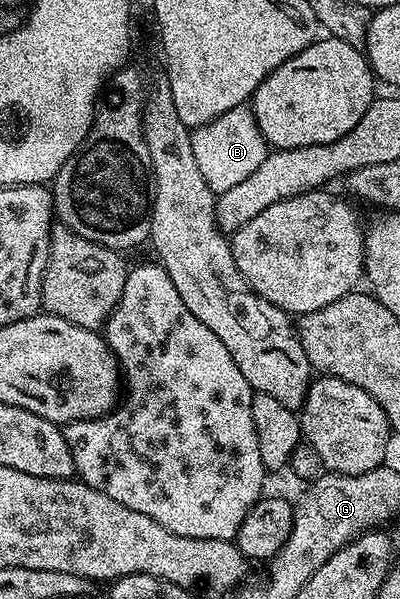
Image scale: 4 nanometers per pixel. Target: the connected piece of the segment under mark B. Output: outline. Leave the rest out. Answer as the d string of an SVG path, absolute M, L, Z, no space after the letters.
M247 104L218 115L218 119L210 123L195 126L192 129L192 146L194 159L198 159L198 168L202 170L202 179L206 179L210 191L217 195L230 191L230 187L242 183L246 175L254 175L262 159L266 159L270 152L256 117Z

